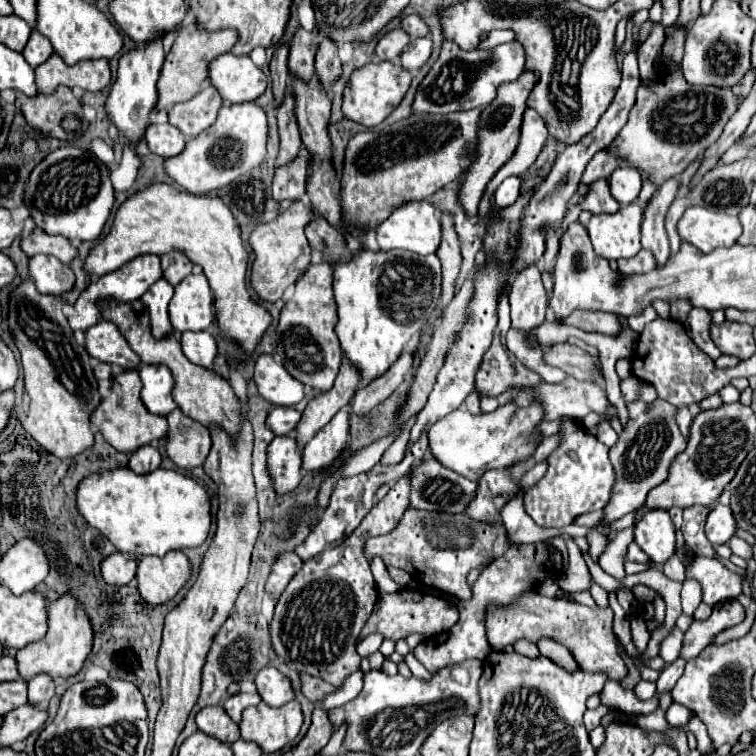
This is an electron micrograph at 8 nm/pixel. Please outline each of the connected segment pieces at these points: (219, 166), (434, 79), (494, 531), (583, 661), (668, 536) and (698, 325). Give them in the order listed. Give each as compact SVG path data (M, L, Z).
M253 102L225 104L219 110L215 124L209 130L197 134L185 144L185 150L173 158L165 158L167 176L191 194L207 194L223 188L241 174L259 166L265 156L267 142L267 118L265 112Z
M445 40L439 58L433 62L429 74L419 84L413 98L413 112L427 114L451 114L467 112L473 108L485 108L495 94L501 82L515 80L525 70L525 50L519 42L501 44L493 50L461 50L455 42Z
M407 508L405 516L399 520L393 532L367 540L365 554L367 558L381 556L387 566L403 568L415 578L423 578L427 586L433 586L441 592L451 592L451 596L457 596L459 600L469 600L473 592L467 584L467 574L473 568L487 566L495 558L501 558L501 552L505 552L505 548L511 548L511 540L503 522L481 524L481 520L477 522L467 514L445 514Z
M525 590L515 602L509 606L491 606L489 614L485 616L487 622L487 634L489 644L495 646L495 650L501 650L507 644L513 644L519 638L527 638L531 642L537 642L541 636L549 636L563 646L569 648L575 662L589 672L603 670L609 678L621 678L627 676L627 666L619 656L615 634L613 634L613 610L609 606L583 606L571 598L545 598L539 592Z
M649 510L635 524L635 542L649 554L651 562L663 566L675 552L675 526L667 510Z
M693 308L687 318L687 334L691 340L713 360L721 356L721 350L709 340L709 324L711 324L711 312L705 312L705 308Z

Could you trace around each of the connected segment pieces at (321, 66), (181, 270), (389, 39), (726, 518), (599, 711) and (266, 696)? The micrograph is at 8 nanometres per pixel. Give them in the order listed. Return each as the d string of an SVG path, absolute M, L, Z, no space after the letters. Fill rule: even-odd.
M323 36L315 56L315 76L329 90L329 86L335 82L339 74L341 74L341 60L337 56L337 44L331 38Z
M167 252L161 256L163 264L163 278L169 280L173 286L179 284L187 274L191 274L191 260L181 252Z
M401 28L389 30L385 36L381 36L381 40L375 46L375 54L379 60L397 60L399 54L407 48L407 44L411 42L409 34L405 34Z
M715 506L705 524L705 534L713 546L729 542L729 538L735 534L735 518L731 514L729 506Z
M602 704L595 710L587 709L583 717L583 722L587 731L590 732L591 730L599 726L601 723L601 718L612 712L613 711L611 709L603 706Z
M273 666L261 668L261 670L257 672L255 686L257 686L259 696L263 698L263 702L267 702L269 706L283 706L285 702L293 700L291 682L287 680L287 676L283 676L283 674L281 674L277 668L273 668Z

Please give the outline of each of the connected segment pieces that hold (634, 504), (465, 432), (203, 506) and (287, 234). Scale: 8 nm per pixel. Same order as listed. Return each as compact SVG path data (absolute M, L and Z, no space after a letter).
M657 398L653 404L629 402L627 410L629 410L629 422L623 426L617 444L609 448L609 460L615 468L615 484L601 520L601 526L605 528L609 528L615 520L623 518L629 510L641 508L645 504L647 492L667 478L667 468L671 460L687 446L687 440L679 432L679 426L675 422L673 404Z
M505 404L495 412L473 416L467 410L455 410L449 416L437 420L437 424L429 430L429 450L435 460L439 460L445 468L469 478L479 480L479 476L489 470L503 470L519 460L525 460L533 448L523 440L523 434L533 430L543 416L543 408L539 404L531 404L529 408L517 408L513 404Z
M129 468L93 472L93 476L87 476L87 480L81 480L81 484L77 486L77 510L119 552L137 556L165 556L171 550L195 548L205 542L211 524L207 492L189 476L165 468L157 468L147 474L135 474Z
M293 202L285 212L281 212L275 220L267 224L259 224L249 238L249 246L255 254L253 270L251 270L251 286L257 292L257 296L265 302L277 302L287 286L295 284L301 270L309 266L309 242L305 238L305 224L313 218L313 210L305 206L305 202Z

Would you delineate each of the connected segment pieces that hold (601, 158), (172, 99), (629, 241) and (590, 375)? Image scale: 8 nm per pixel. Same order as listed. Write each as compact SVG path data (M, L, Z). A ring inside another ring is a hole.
M601 150L585 166L585 172L581 176L581 184L591 184L593 180L599 180L599 178L609 178L611 172L617 170L619 166L623 166L623 162L619 158L611 156L607 150Z
M195 22L185 26L179 32L179 38L173 42L173 48L169 50L159 82L157 82L157 108L155 110L163 110L167 106L173 106L177 102L185 102L189 98L193 98L203 82L207 80L207 64L217 58L219 54L225 54L231 50L231 46L237 42L237 32L235 30L217 30L217 32L205 32L201 26L197 26Z
M639 204L621 206L615 214L593 216L587 224L593 248L607 260L631 258L641 250L641 220Z
M567 342L549 346L543 352L543 360L545 360L545 364L561 368L563 372L567 372L569 376L573 376L577 380L595 380L597 376L601 376L597 358L589 356L585 350L571 346Z

